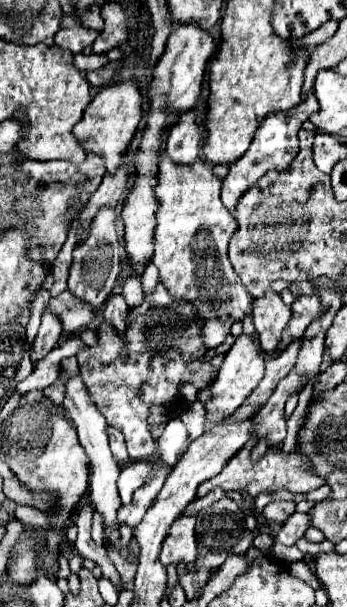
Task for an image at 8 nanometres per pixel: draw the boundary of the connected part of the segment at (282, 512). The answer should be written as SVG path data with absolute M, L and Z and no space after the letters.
M272 501L262 509L262 517L268 521L282 523L290 513L294 513L296 503L294 501Z

